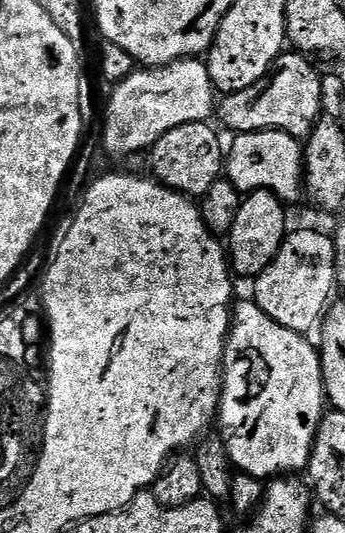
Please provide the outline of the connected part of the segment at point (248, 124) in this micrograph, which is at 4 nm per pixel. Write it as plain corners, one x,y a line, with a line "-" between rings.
303,52
280,54
271,70
257,84
241,88
226,95
218,107
218,117
223,117
231,132
244,134
250,130
273,130
294,127
294,122
314,124
320,121
323,110
323,78
315,67
314,57

